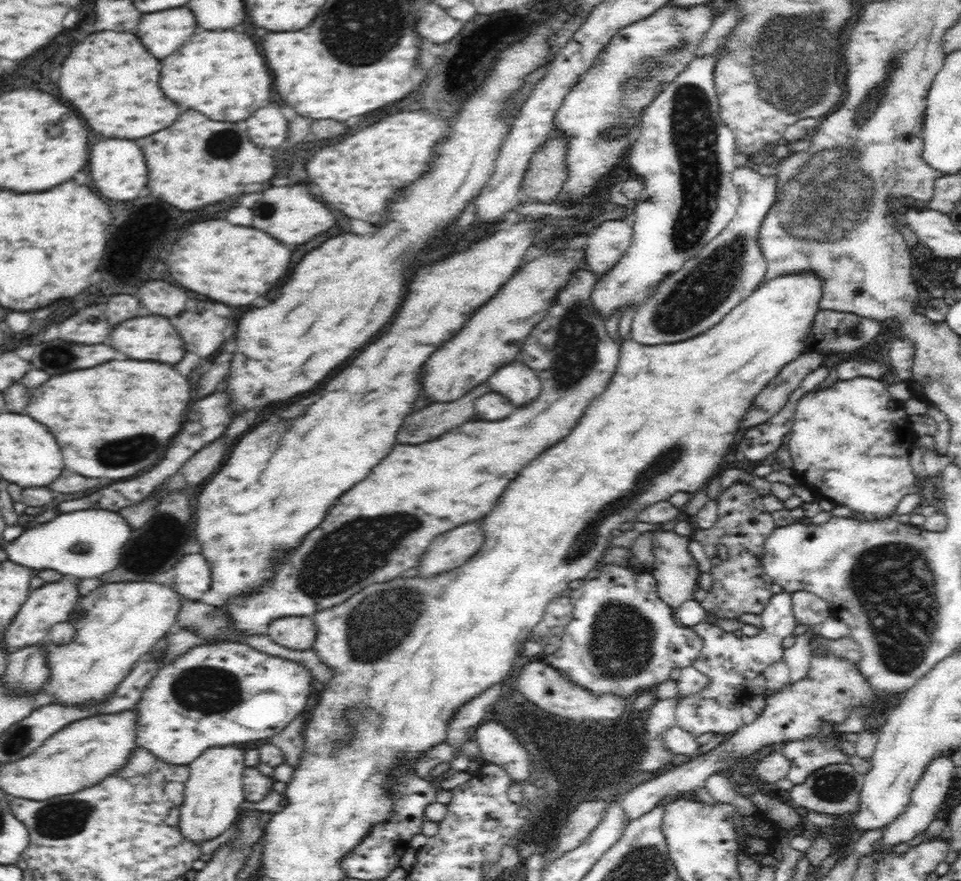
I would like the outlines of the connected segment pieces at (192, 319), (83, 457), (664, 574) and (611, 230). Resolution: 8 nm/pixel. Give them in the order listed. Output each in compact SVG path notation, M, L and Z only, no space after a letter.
M182 312L178 318L170 318L170 322L184 338L188 350L192 346L192 350L202 358L212 356L224 344L228 320L216 316L214 312Z
M112 360L108 364L100 364L96 368L74 370L62 376L52 376L46 384L32 392L32 398L26 405L26 414L48 426L54 434L64 464L68 470L78 472L88 478L131 478L130 474L138 474L148 466L154 466L166 452L164 442L174 438L184 422L184 414L190 402L190 384L184 376L180 376L168 364L142 362L142 360Z
M674 530L656 531L652 536L652 552L655 561L651 572L658 584L658 597L673 610L678 609L684 602L693 600L694 592L698 588L700 571L696 559L688 551L690 541L691 538L680 536Z
M614 219L601 223L594 234L588 236L585 261L590 271L602 276L626 254L632 244L630 220Z

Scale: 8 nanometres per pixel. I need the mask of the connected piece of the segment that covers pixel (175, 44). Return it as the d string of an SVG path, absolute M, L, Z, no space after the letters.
M186 6L144 14L136 30L146 50L158 60L178 50L194 32L196 18Z

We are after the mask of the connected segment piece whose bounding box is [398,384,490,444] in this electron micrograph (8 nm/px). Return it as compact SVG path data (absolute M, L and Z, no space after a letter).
M480 384L472 392L468 392L466 396L454 402L446 402L446 404L431 402L428 408L412 412L404 420L398 432L398 442L400 444L422 444L426 440L438 438L440 434L448 432L454 426L468 422L474 416L474 406L472 406L474 400L488 392L490 392L490 386Z

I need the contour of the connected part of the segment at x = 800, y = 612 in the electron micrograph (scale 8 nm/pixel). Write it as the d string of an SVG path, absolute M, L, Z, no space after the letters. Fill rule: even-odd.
M805 591L792 593L792 611L800 629L820 624L832 615L826 601Z

